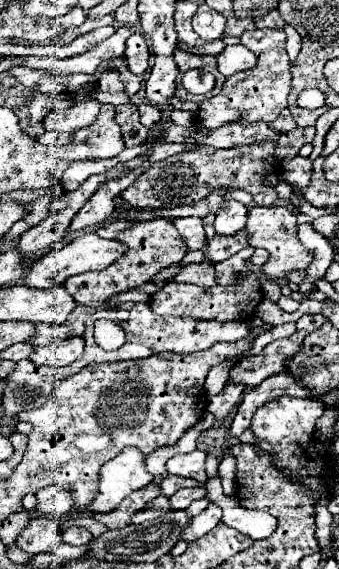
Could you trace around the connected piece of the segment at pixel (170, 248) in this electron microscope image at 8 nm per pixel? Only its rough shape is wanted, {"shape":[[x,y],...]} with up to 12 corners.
{"shape":[[168,219],[116,235],[126,253],[64,283],[76,303],[100,307],[188,253]]}

